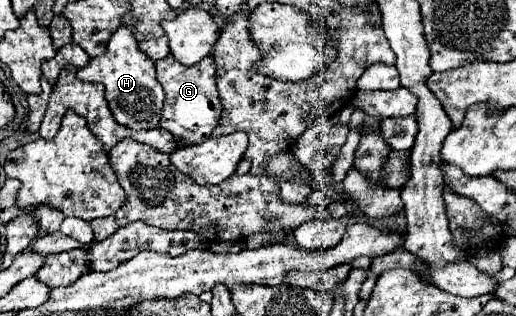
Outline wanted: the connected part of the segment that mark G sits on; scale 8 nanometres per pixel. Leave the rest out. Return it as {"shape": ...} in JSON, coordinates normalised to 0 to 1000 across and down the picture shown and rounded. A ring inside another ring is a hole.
{"shape":[[[324,174],[320,187],[304,193],[300,212],[304,212],[304,250],[320,288],[320,339],[316,339],[308,396],[316,408],[328,408],[328,421],[335,421],[343,440],[366,459],[393,453],[397,440],[405,440],[413,408],[424,396],[424,370],[432,358],[428,313],[421,294],[413,180],[401,174],[382,206],[355,212],[331,174]]]}

